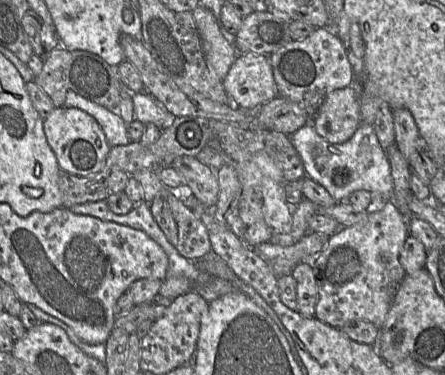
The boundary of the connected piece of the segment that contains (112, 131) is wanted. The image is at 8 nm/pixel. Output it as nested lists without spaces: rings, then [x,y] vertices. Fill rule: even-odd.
[[[69,90],[66,94],[64,107],[79,108],[94,117],[101,126],[111,147],[124,146],[131,142],[124,120],[105,107],[82,97],[72,90]]]

